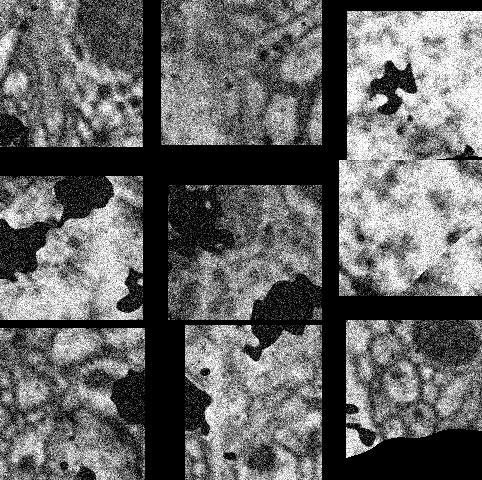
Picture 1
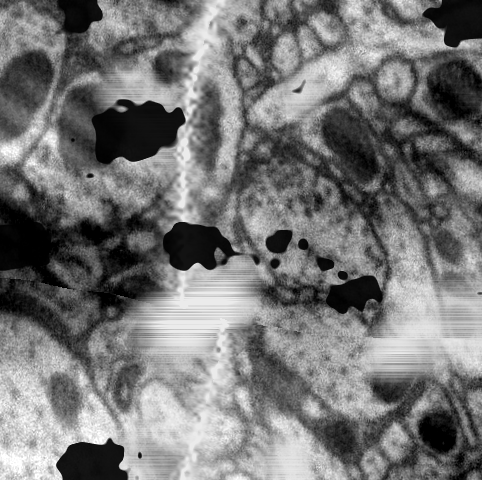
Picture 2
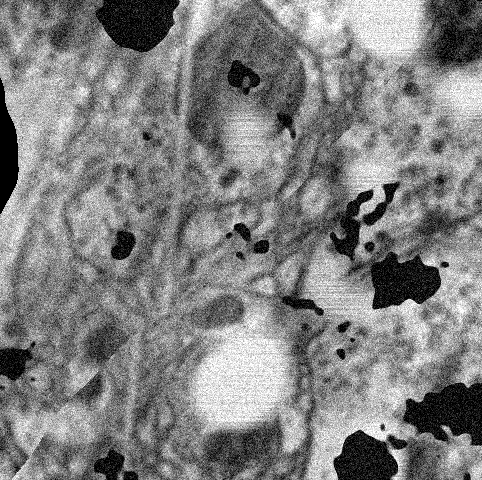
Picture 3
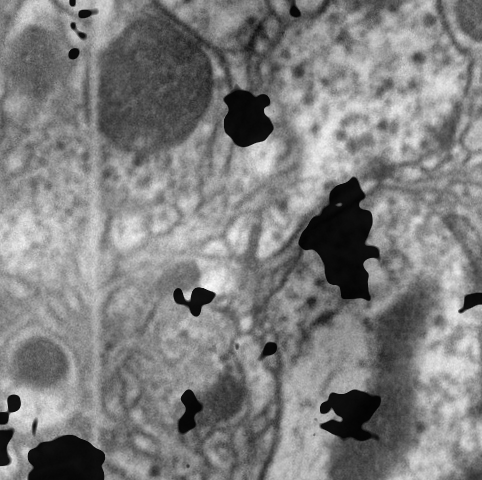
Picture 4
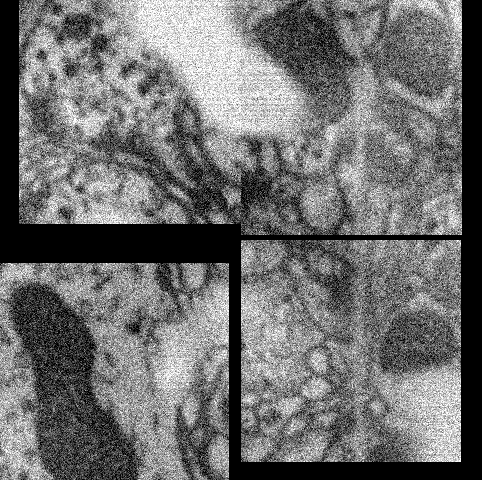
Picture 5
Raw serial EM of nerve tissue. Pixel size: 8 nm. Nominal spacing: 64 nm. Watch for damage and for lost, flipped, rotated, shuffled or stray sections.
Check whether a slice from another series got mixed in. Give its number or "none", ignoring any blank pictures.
2

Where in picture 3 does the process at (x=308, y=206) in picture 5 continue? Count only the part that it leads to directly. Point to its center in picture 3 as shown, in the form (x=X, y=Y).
(x=202, y=231)

